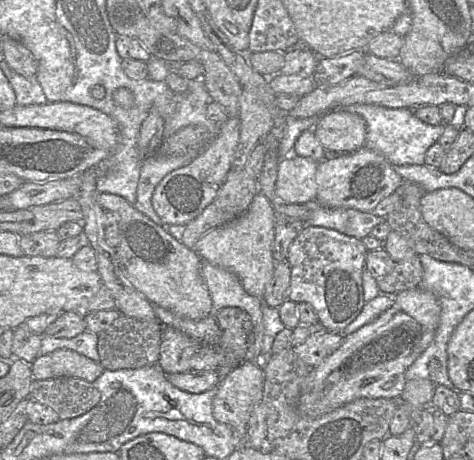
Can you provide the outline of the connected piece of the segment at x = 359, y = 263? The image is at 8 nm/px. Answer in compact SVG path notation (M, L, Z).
M305 225L287 255L291 269L289 300L310 304L325 331L341 333L359 315L365 303L362 273L367 252L361 239L333 229Z

